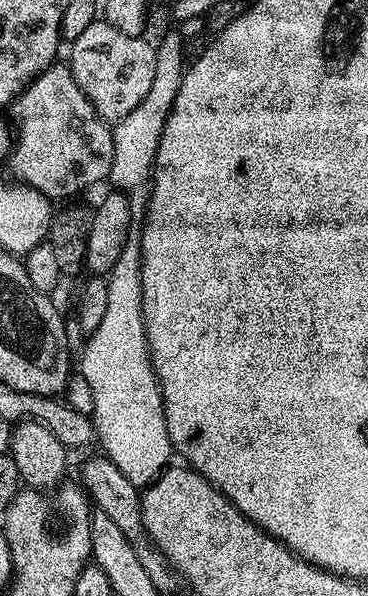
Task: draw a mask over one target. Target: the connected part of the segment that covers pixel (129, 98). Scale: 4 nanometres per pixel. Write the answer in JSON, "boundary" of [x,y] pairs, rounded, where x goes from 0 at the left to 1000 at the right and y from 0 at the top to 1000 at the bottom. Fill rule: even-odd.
{"boundary":[[[258,37],[188,76],[190,122],[207,131],[217,151],[291,205],[318,205],[380,178],[413,146],[427,91],[421,76],[386,60],[351,60],[285,37]]]}

